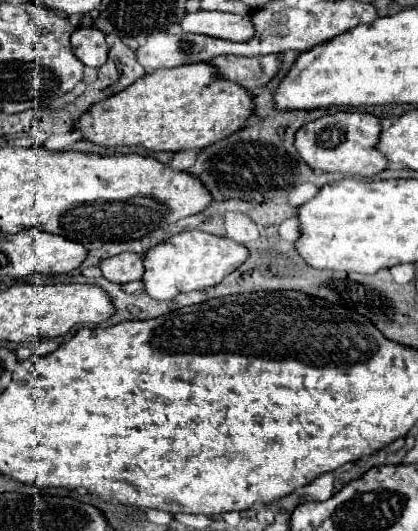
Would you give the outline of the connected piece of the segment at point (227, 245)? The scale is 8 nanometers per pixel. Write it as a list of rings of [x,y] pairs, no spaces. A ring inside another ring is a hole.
[[[185,230],[153,246],[145,254],[145,292],[155,300],[173,300],[181,292],[211,288],[217,286],[229,272],[237,270],[247,258],[249,250],[231,238],[207,234],[203,230]]]

